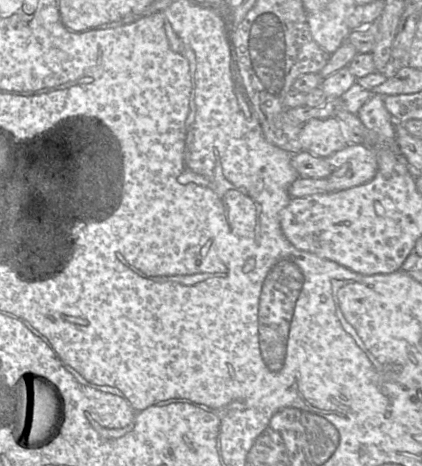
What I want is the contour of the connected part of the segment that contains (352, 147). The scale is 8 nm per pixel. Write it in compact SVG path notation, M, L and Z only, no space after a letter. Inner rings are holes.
M348 143L343 149L326 158L332 191L349 189L371 181L378 163L373 149L363 144Z

